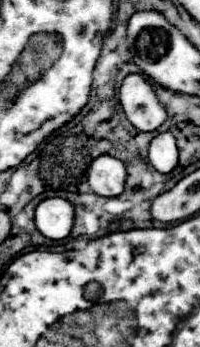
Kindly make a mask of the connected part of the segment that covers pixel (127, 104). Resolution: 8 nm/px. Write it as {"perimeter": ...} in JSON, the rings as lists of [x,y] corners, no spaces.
{"perimeter":[[[127,75],[119,89],[119,101],[127,119],[139,131],[155,131],[167,119],[167,111],[159,103],[153,87],[143,75]]]}

